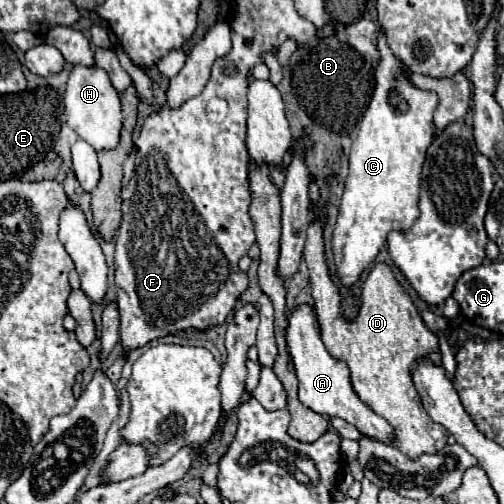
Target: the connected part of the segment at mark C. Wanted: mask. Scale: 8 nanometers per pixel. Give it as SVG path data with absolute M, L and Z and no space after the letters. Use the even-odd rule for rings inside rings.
M379 27L377 31L377 51L379 61L375 65L375 89L373 97L367 105L367 111L363 113L359 135L351 145L349 153L349 175L345 181L345 193L339 207L337 225L333 231L333 253L335 253L335 265L341 275L341 281L345 287L351 287L361 271L373 263L375 255L379 253L381 245L385 243L389 231L399 229L411 229L413 223L419 217L419 183L421 183L421 167L425 161L427 147L433 141L433 113L437 109L437 93L423 91L415 87L409 77L405 77L407 69L405 65L393 55L391 47L387 45L387 35Z

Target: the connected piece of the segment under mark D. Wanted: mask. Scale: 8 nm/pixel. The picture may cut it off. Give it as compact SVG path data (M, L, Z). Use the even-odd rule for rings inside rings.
M325 213L317 215L307 227L307 243L303 257L309 267L309 281L313 289L315 313L321 329L321 339L329 353L343 359L349 365L351 385L359 399L369 405L377 415L387 419L395 429L395 443L409 459L417 459L423 453L437 453L447 443L447 429L431 421L425 413L423 403L413 387L409 369L415 361L425 355L425 327L417 307L413 305L407 289L397 281L393 269L387 263L377 263L361 285L361 303L353 319L347 319L341 311L343 297L333 283L325 259L323 247L323 227Z

